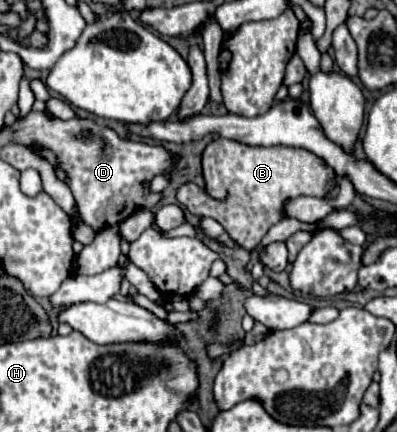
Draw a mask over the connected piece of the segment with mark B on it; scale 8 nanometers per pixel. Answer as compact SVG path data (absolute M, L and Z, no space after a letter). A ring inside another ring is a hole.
M226 138L212 140L202 154L204 178L216 176L216 172L220 172L220 180L228 192L228 198L224 202L204 196L202 188L194 186L192 182L180 186L178 202L196 216L210 216L218 220L226 228L230 238L246 250L254 250L266 236L270 226L284 218L280 208L284 206L286 200L296 196L324 198L328 190L332 190L336 184L334 170L322 158L304 148L292 146L250 148L246 144L238 144Z

